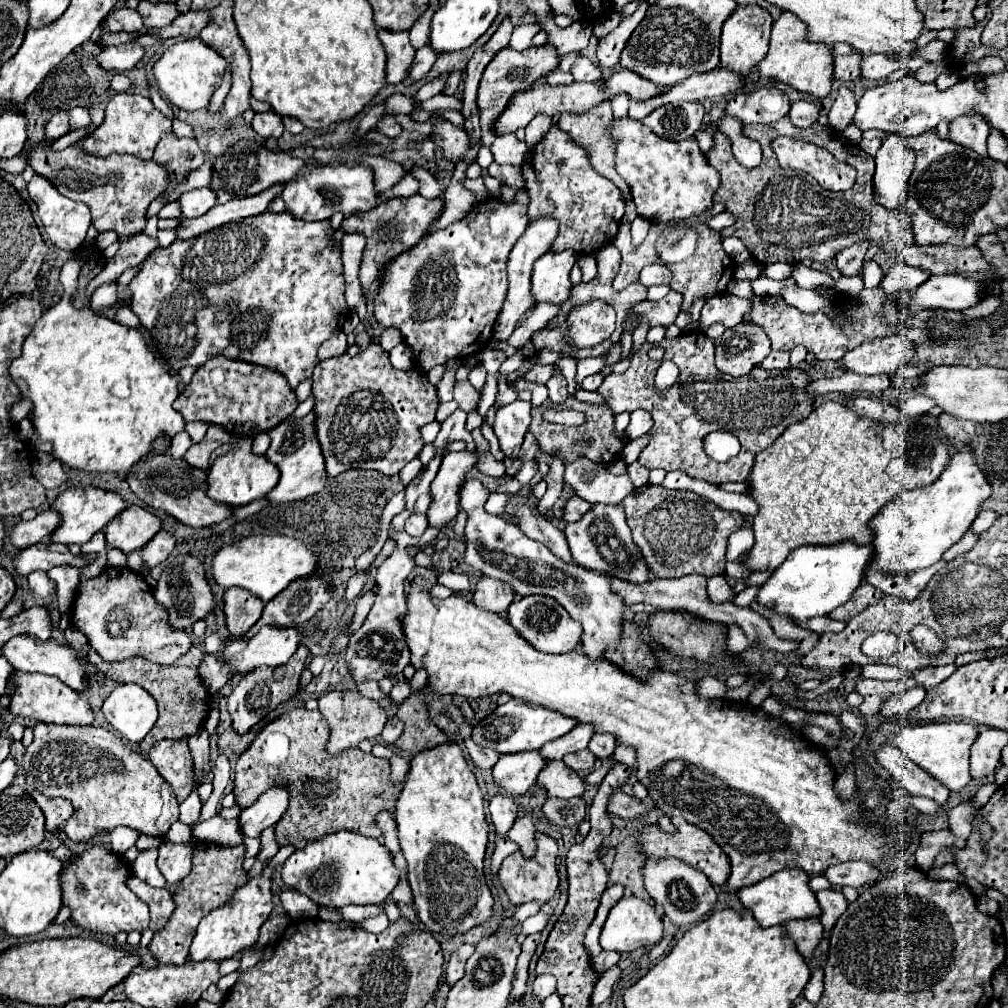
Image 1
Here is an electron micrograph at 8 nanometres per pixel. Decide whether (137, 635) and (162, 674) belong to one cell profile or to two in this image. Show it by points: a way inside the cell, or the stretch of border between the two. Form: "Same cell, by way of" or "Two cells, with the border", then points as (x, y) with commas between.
Two cells, with the border (91, 648), (107, 664), (114, 664), (115, 662), (131, 659), (135, 656), (142, 656), (144, 659), (158, 663), (158, 665), (171, 665), (193, 646)

